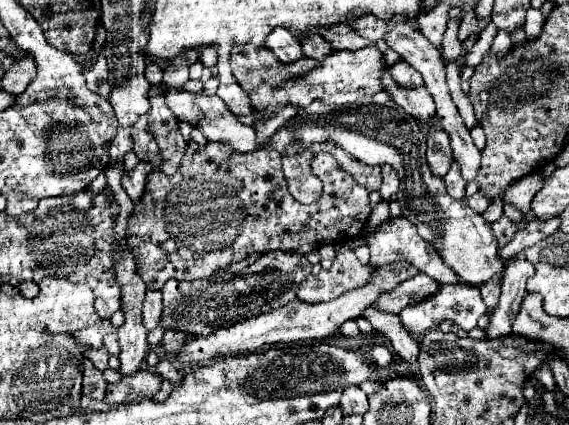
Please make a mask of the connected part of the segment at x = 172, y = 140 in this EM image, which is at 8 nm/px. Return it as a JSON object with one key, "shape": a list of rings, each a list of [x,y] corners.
{"shape":[[[153,85],[149,89],[149,103],[151,109],[147,111],[149,129],[153,137],[159,143],[161,155],[165,163],[159,167],[165,175],[173,175],[183,159],[183,153],[187,149],[187,141],[181,137],[178,128],[178,120],[175,115],[165,107],[165,97],[161,95],[161,85]]]}

